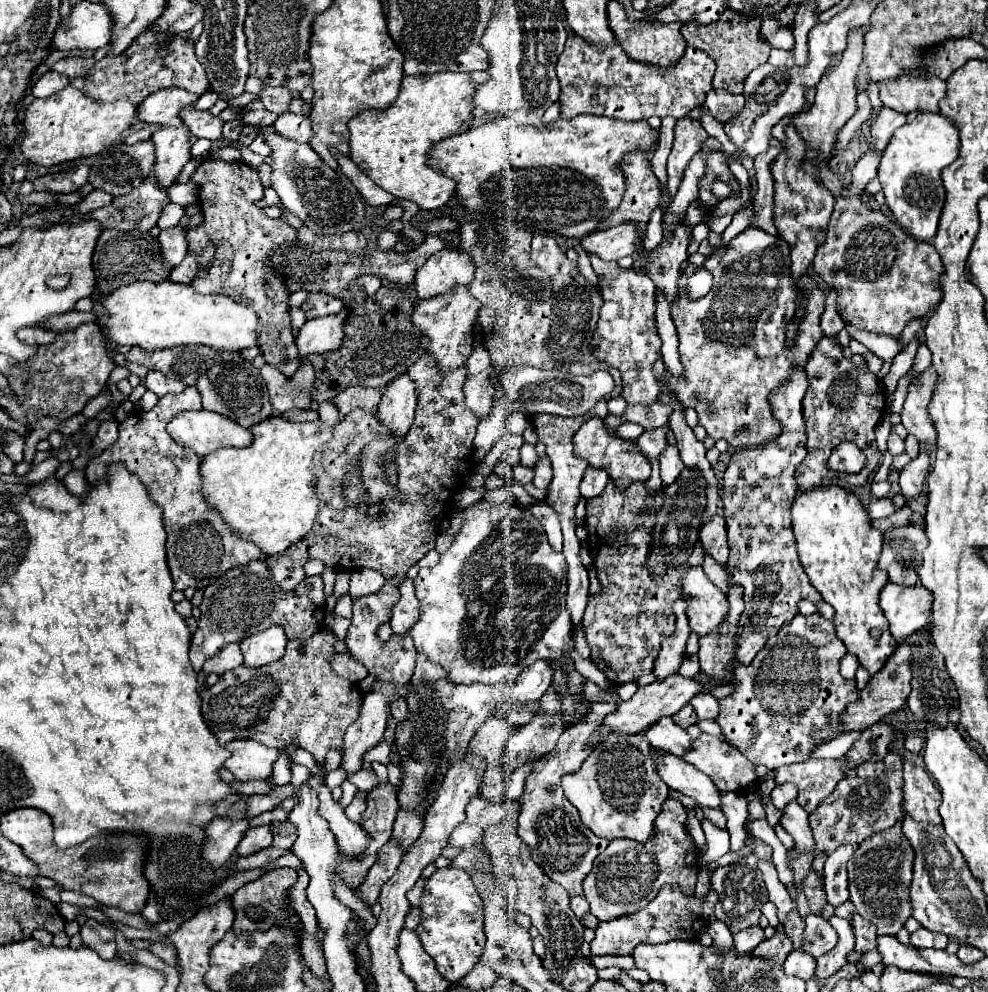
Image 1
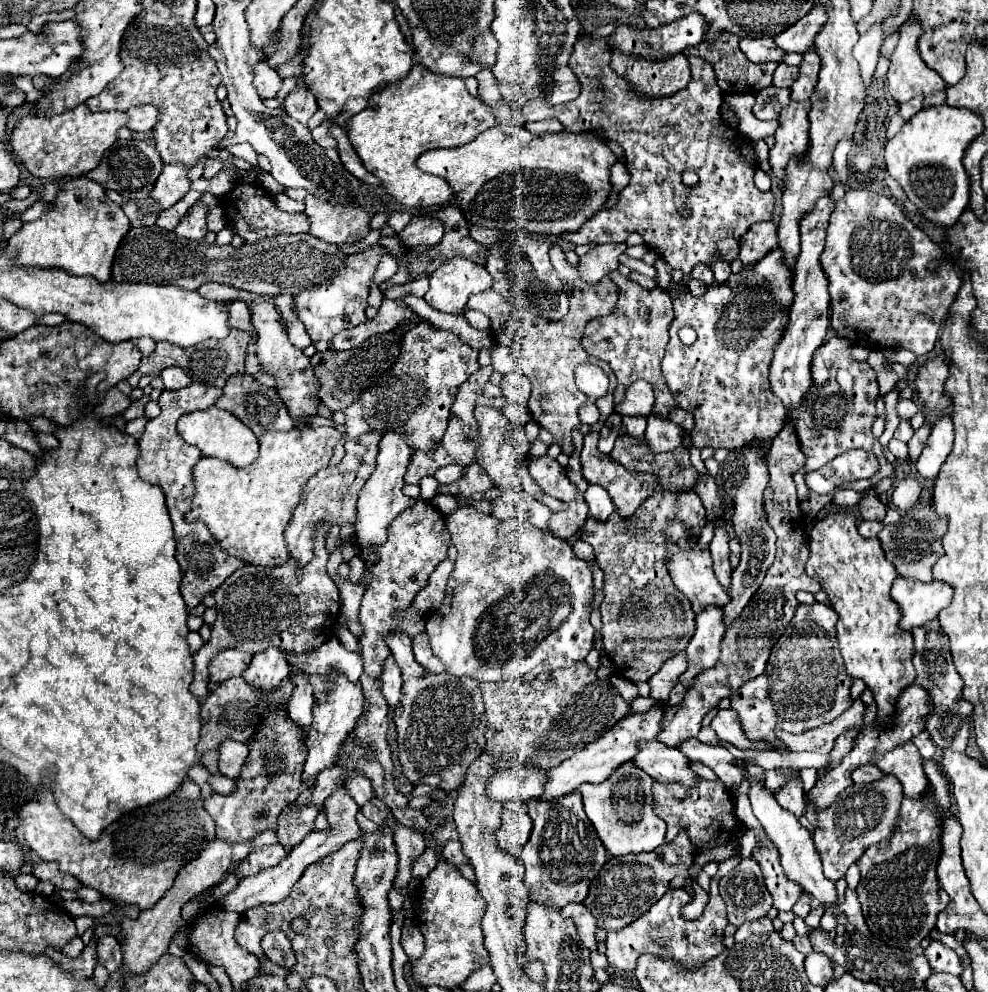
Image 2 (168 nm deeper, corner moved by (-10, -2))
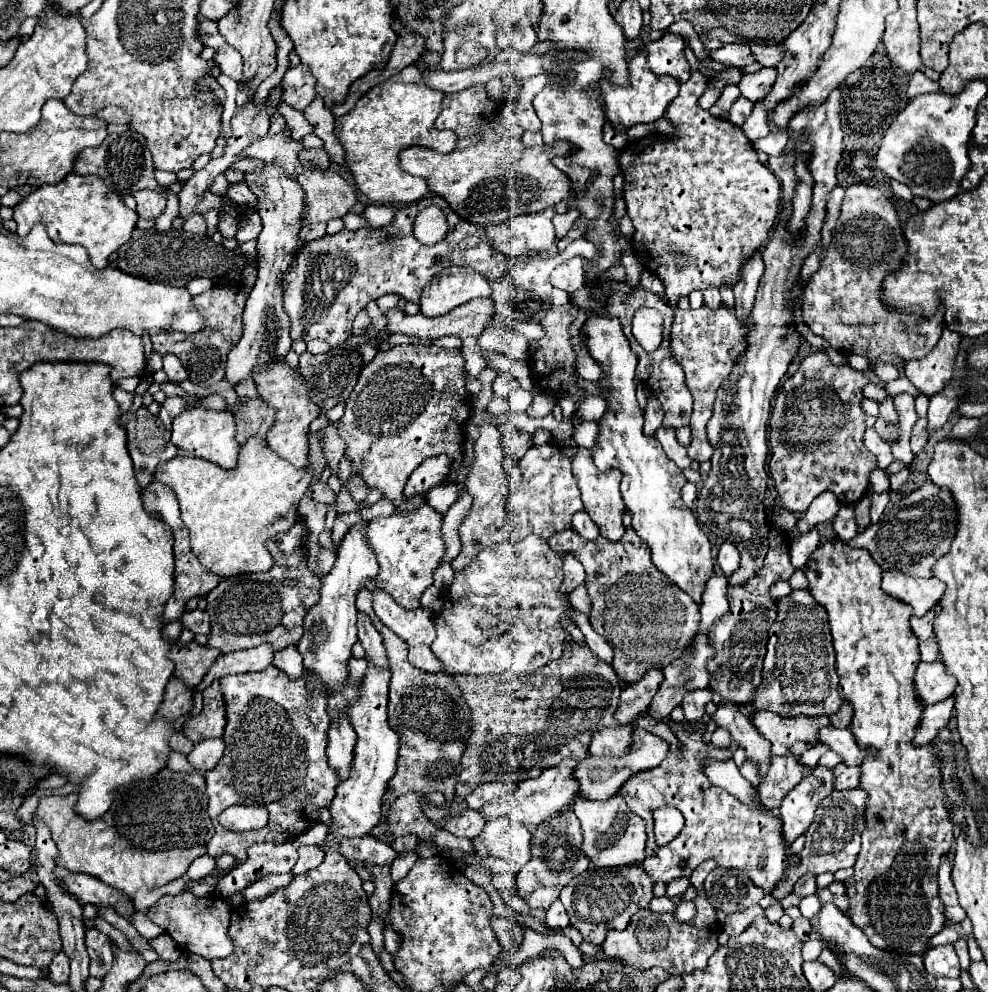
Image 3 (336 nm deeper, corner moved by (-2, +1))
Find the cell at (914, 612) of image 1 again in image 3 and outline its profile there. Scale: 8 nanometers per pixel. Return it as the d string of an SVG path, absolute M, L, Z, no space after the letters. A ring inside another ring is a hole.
M886 571L882 575L882 589L908 603L914 609L916 617L922 617L924 613L928 613L938 599L944 593L944 583L938 581L936 577L930 579L916 579L904 573L896 573L896 571Z

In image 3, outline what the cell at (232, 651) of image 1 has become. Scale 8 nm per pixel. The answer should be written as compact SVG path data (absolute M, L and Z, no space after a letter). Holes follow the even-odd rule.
M196 641L178 647L174 645L170 651L170 659L176 663L176 671L174 675L184 677L184 681L188 681L188 685L196 687L204 675L208 673L208 669L214 665L214 661L222 655L220 649L208 647L208 645L198 645Z

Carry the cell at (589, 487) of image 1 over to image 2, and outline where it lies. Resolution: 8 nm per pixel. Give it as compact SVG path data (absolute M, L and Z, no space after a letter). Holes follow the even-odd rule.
M596 484L588 486L588 490L584 492L584 500L590 508L590 518L598 522L606 522L614 512L614 504L602 486L596 486Z

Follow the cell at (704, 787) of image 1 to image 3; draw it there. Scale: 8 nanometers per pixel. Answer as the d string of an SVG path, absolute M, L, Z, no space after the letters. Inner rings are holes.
M622 725L616 729L602 729L592 737L588 747L590 755L604 755L604 757L624 757L632 747L632 725Z

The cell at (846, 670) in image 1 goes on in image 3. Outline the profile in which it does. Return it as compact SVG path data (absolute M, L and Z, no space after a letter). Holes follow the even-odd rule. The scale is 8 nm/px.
M844 702L841 708L830 716L831 725L835 728L848 728L853 715L853 707L850 703Z

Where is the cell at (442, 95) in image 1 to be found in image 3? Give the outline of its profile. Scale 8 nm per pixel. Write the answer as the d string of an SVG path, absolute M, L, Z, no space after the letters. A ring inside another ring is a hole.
M408 65L388 81L372 87L350 113L336 117L334 135L340 139L346 151L346 163L358 189L368 199L388 205L416 203L430 193L424 177L408 175L398 167L398 153L412 145L422 145L438 153L456 149L458 135L454 131L440 131L434 127L444 97L446 93L424 83L424 75L416 65Z

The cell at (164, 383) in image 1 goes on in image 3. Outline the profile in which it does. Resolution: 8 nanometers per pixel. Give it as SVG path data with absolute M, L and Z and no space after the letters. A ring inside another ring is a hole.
M164 355L164 373L168 375L168 381L172 383L182 383L188 379L188 373L180 365L180 359L174 355Z

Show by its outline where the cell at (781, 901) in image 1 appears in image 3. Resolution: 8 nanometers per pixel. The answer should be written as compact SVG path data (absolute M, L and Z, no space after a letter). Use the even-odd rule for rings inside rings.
M688 723L688 725L692 731L670 727L682 743L684 751L682 759L668 755L658 767L632 775L620 789L622 797L628 801L628 807L646 821L648 843L646 843L644 871L652 875L654 881L670 883L676 877L690 875L702 861L714 859L720 867L734 867L746 871L748 877L754 881L754 885L762 887L766 893L772 893L778 887L778 883L786 879L786 869L788 869L788 859L784 857L784 841L780 835L782 823L768 813L748 809L728 791L714 787L704 777L704 773L700 771L702 759L704 757L728 759L728 751L712 747L712 743L704 741L702 733L706 725L700 723ZM662 805L672 805L680 809L686 819L680 839L668 845L658 845L654 841L654 831L652 831L654 827L648 827L648 813Z

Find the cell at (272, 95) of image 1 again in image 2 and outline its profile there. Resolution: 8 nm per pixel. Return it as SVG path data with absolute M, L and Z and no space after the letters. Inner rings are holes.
M258 62L256 68L252 68L252 74L254 88L258 90L260 98L276 98L276 92L282 86L282 78L266 62Z

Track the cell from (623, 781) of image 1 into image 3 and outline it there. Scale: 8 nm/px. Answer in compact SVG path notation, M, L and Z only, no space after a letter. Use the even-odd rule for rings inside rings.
M612 795L606 801L574 797L572 809L582 825L582 851L596 867L620 867L644 861L646 823L642 821L642 817L626 807L626 801L620 795Z

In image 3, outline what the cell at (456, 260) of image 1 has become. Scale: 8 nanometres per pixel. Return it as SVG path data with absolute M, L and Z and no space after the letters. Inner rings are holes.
M452 265L440 271L422 291L420 307L426 317L440 317L476 297L490 297L492 287L470 267Z

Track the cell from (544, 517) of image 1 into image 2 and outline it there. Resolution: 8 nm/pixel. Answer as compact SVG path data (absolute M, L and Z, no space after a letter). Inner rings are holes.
M480 406L474 410L474 418L478 420L478 448L476 448L476 462L478 466L490 476L492 484L496 488L500 488L500 496L492 502L490 506L490 516L496 516L496 520L512 520L516 518L520 522L532 520L532 524L536 528L546 528L546 522L550 518L550 508L546 508L544 504L536 502L530 494L524 492L522 484L520 484L520 478L516 474L516 466L518 466L518 460L516 460L516 452L514 452L514 446L512 446L512 426L510 422L506 420L506 416L500 412L500 410L494 410L494 408L488 408L488 406Z

